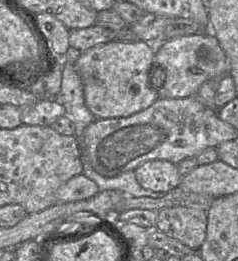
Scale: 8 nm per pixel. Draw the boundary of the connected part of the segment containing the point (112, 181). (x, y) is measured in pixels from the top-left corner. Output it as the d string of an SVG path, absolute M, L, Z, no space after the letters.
M83 158L83 173L87 178L94 181L99 190L119 190L133 197L149 196L161 197L165 193L153 192L144 189L138 182L134 170L126 171L115 177L104 177L98 174L90 164Z

